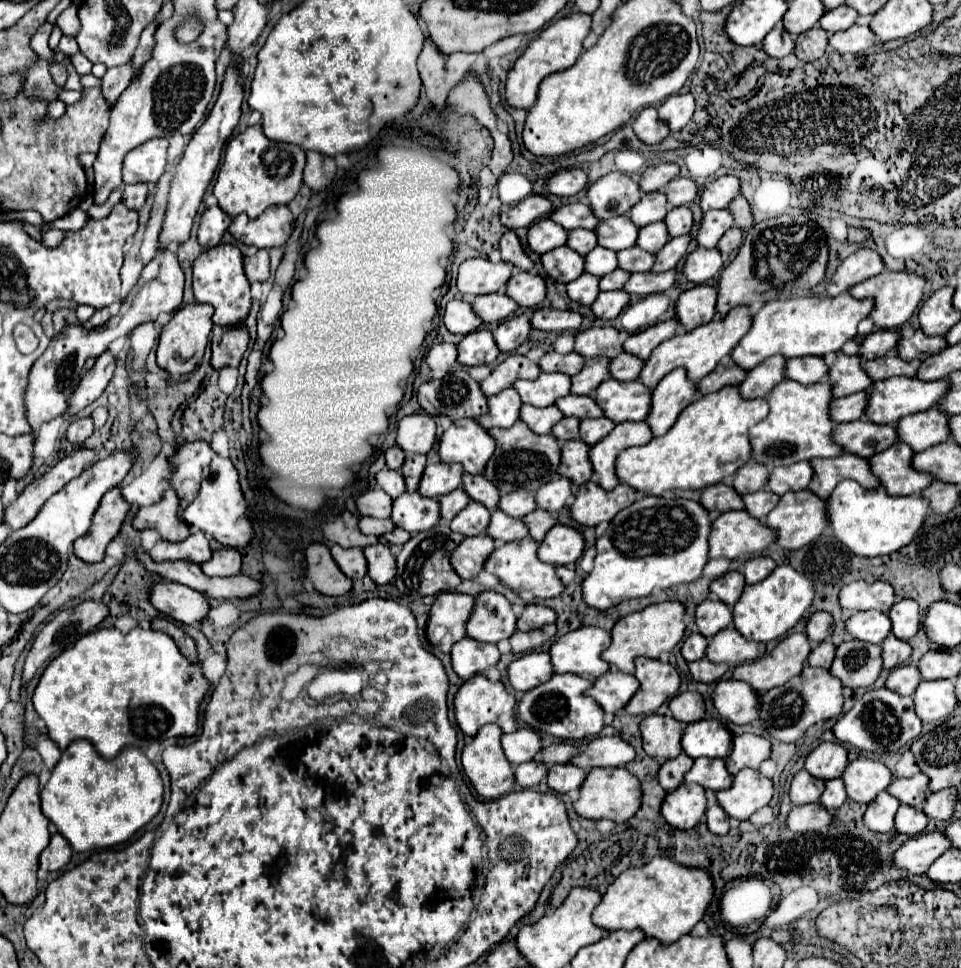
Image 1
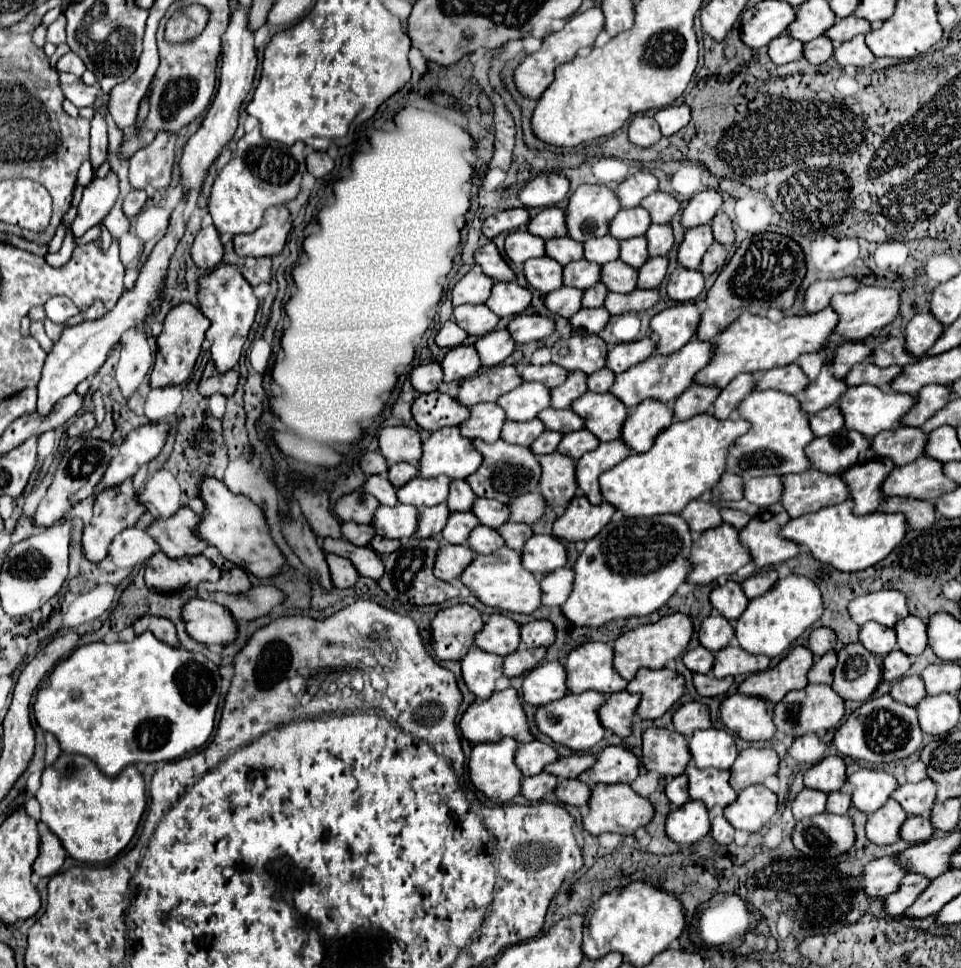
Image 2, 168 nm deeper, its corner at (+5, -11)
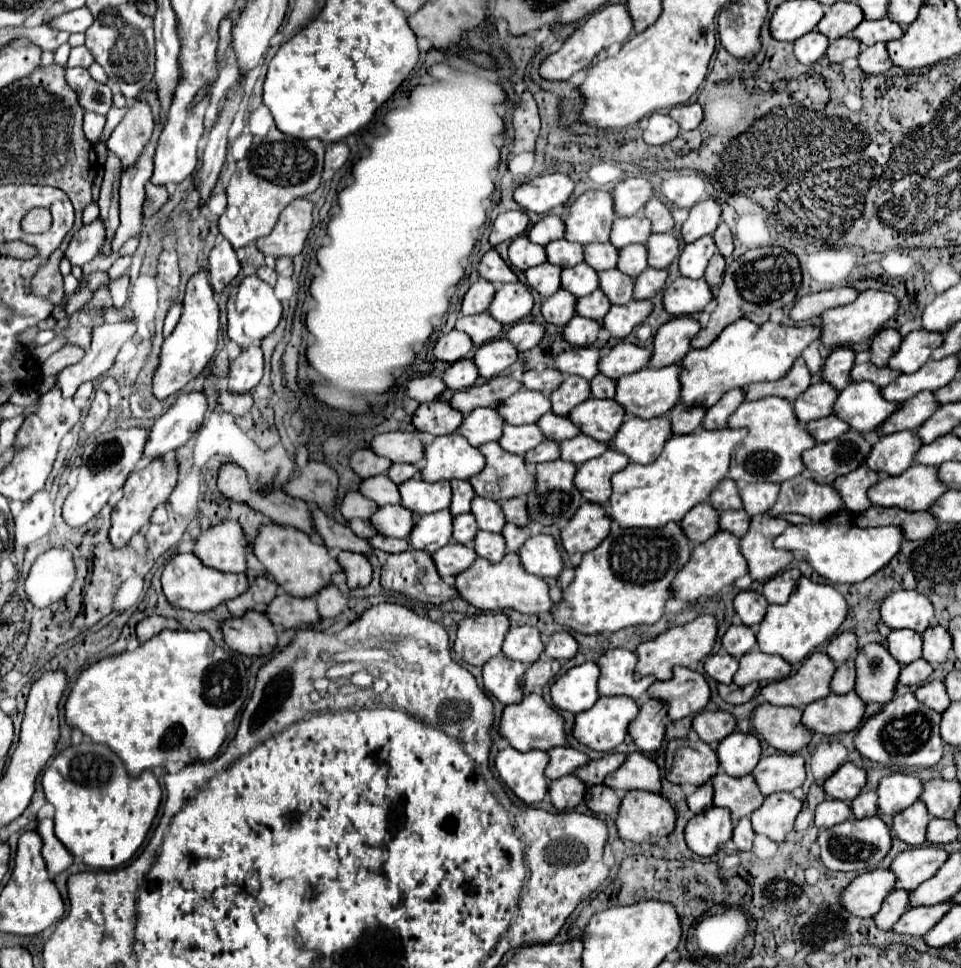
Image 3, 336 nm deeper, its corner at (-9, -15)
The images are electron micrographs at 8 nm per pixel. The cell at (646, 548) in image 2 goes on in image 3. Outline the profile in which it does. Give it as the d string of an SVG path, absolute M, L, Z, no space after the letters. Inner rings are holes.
M612 523L612 531L600 547L584 553L572 585L562 591L562 601L552 609L552 615L560 625L582 634L616 633L632 625L652 625L674 597L672 579L688 563L692 549L692 541L678 523L668 523L660 531L626 529Z

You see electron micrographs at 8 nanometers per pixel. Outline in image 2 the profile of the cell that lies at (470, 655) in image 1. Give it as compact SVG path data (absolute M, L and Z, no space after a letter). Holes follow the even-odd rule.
M472 647L460 665L468 689L478 697L478 701L486 701L494 693L496 679L502 677L504 657Z

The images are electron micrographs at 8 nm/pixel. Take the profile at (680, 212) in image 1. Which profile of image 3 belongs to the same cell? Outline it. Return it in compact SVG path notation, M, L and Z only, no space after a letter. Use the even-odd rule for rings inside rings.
M654 233L648 243L648 265L656 269L666 269L680 253L680 245L674 233Z

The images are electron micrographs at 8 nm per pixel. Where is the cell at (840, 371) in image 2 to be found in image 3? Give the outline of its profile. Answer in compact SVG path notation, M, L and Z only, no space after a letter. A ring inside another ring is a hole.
M838 347L830 353L824 363L824 381L832 383L838 391L842 391L850 383L850 371L854 367L856 353L848 347Z

